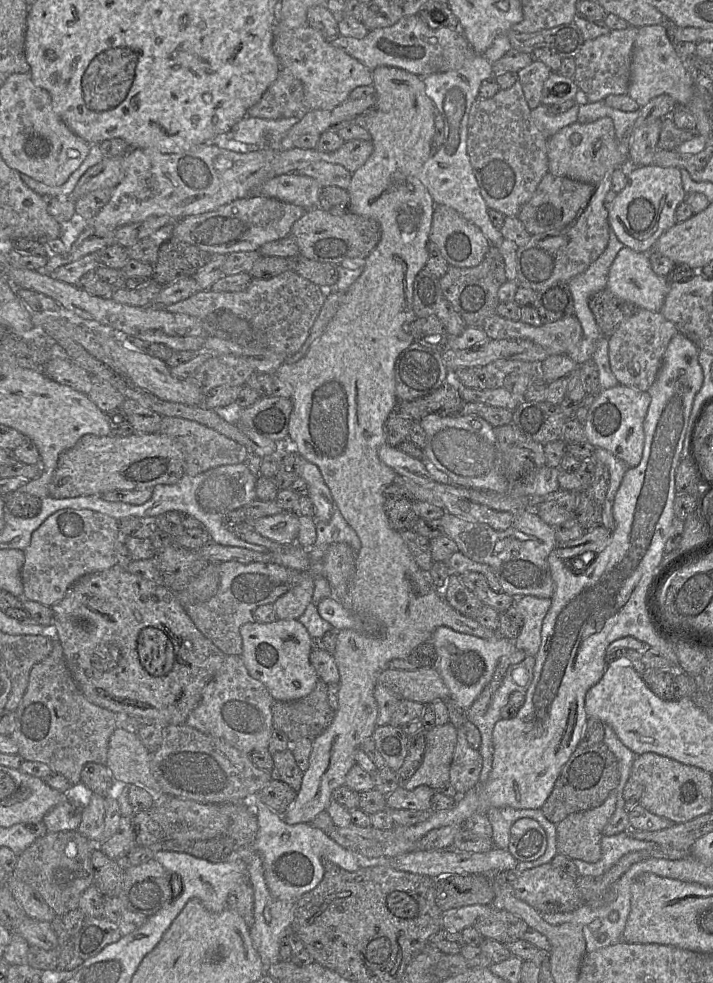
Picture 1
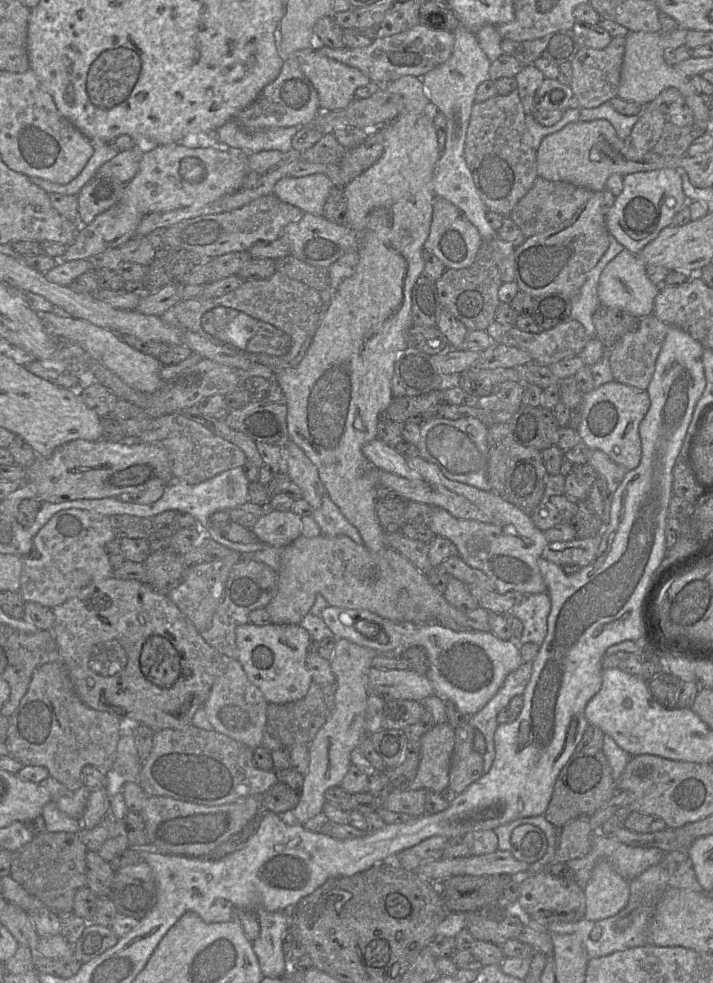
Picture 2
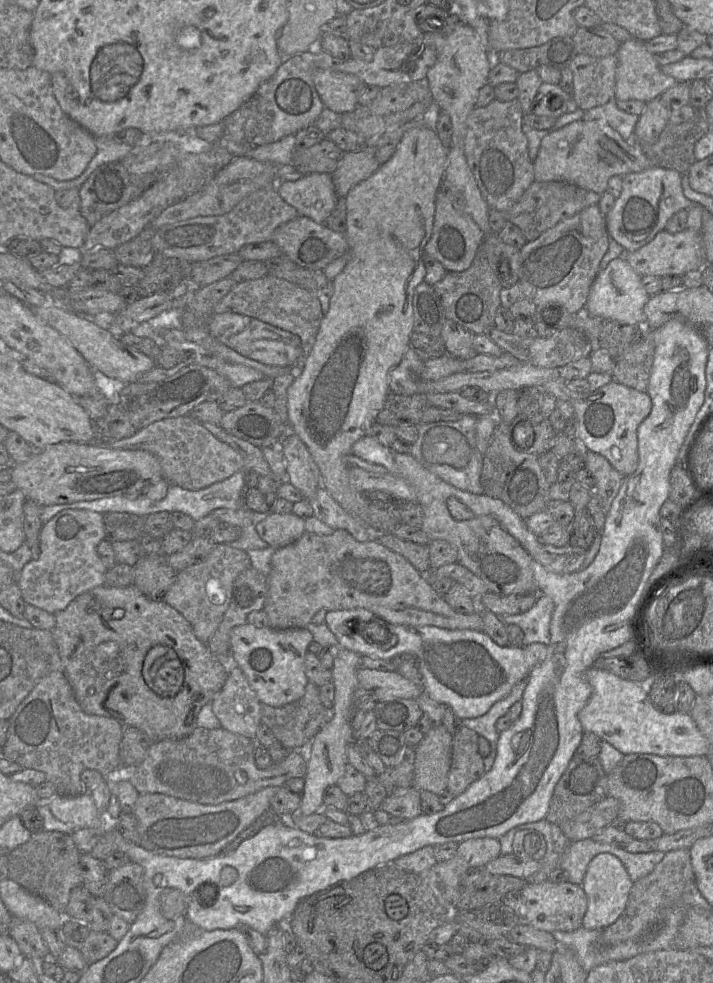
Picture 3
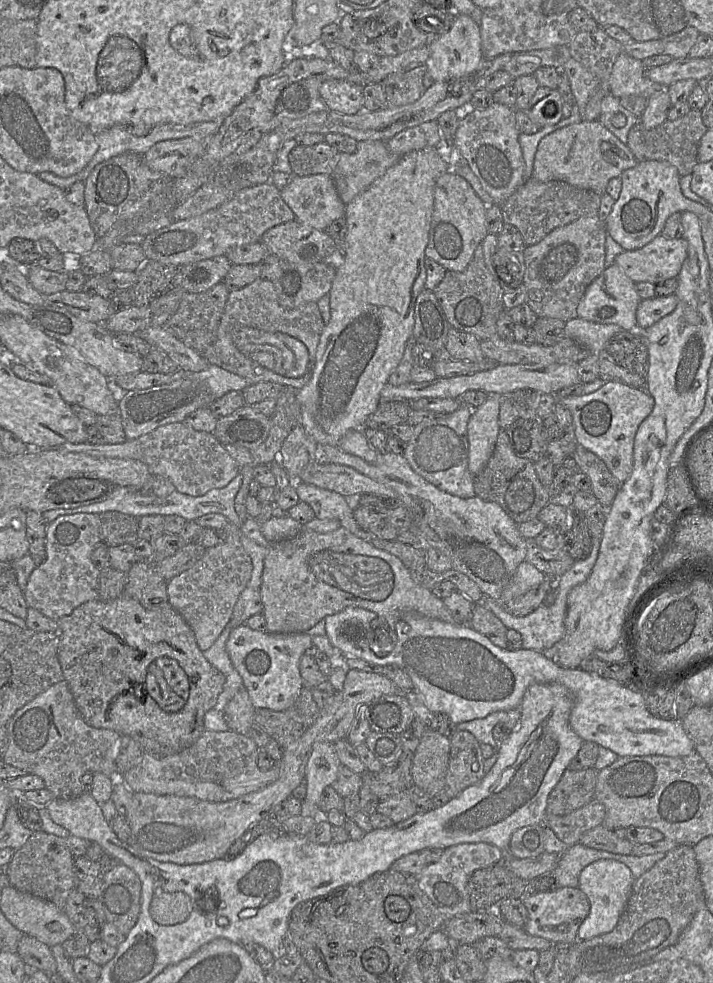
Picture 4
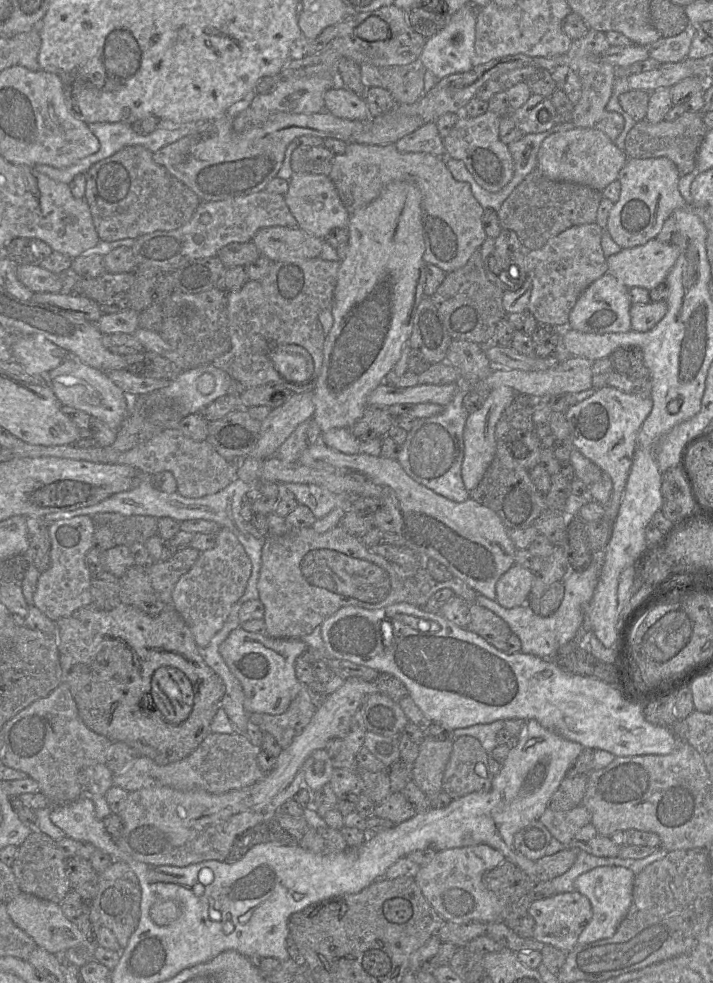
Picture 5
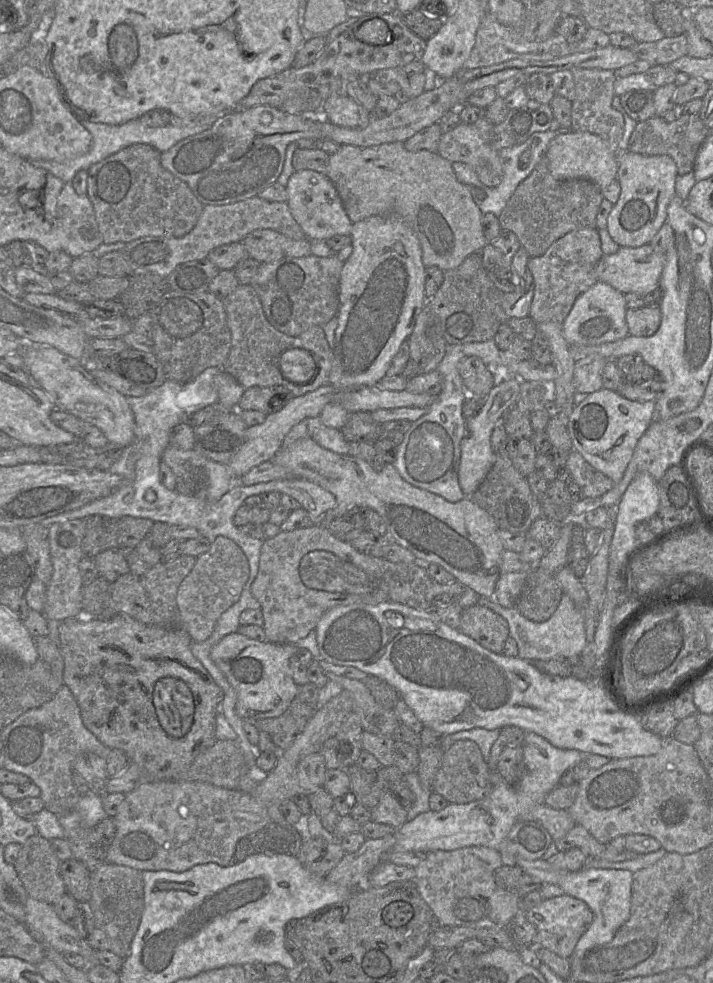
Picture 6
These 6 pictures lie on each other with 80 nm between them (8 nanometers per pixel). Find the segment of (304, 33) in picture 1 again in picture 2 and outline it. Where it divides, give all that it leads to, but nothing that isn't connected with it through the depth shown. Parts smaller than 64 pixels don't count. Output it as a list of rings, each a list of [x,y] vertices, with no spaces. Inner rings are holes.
[[[315,48],[294,52],[289,58],[300,59],[300,67],[317,91],[320,111],[344,109],[356,99],[355,91],[370,79],[359,69],[319,53]]]

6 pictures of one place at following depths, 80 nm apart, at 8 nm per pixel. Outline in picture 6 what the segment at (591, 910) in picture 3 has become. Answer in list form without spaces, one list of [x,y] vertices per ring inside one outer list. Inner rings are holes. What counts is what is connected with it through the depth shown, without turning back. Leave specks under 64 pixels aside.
[[[518,859],[517,866],[542,884],[554,884],[564,893],[584,901],[593,912],[593,922],[587,932],[578,941],[574,953],[584,953],[598,945],[613,940],[618,930],[630,916],[633,873],[629,870],[582,868],[578,871],[561,871],[555,869],[546,860]]]

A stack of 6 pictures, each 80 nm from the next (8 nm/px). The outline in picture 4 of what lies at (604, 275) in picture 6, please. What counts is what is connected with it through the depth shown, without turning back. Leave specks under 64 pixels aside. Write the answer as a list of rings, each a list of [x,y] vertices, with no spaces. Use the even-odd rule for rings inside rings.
[[[657,235],[645,246],[636,250],[624,250],[614,263],[634,282],[650,282],[654,285],[666,279],[676,278],[687,256],[687,241]]]

